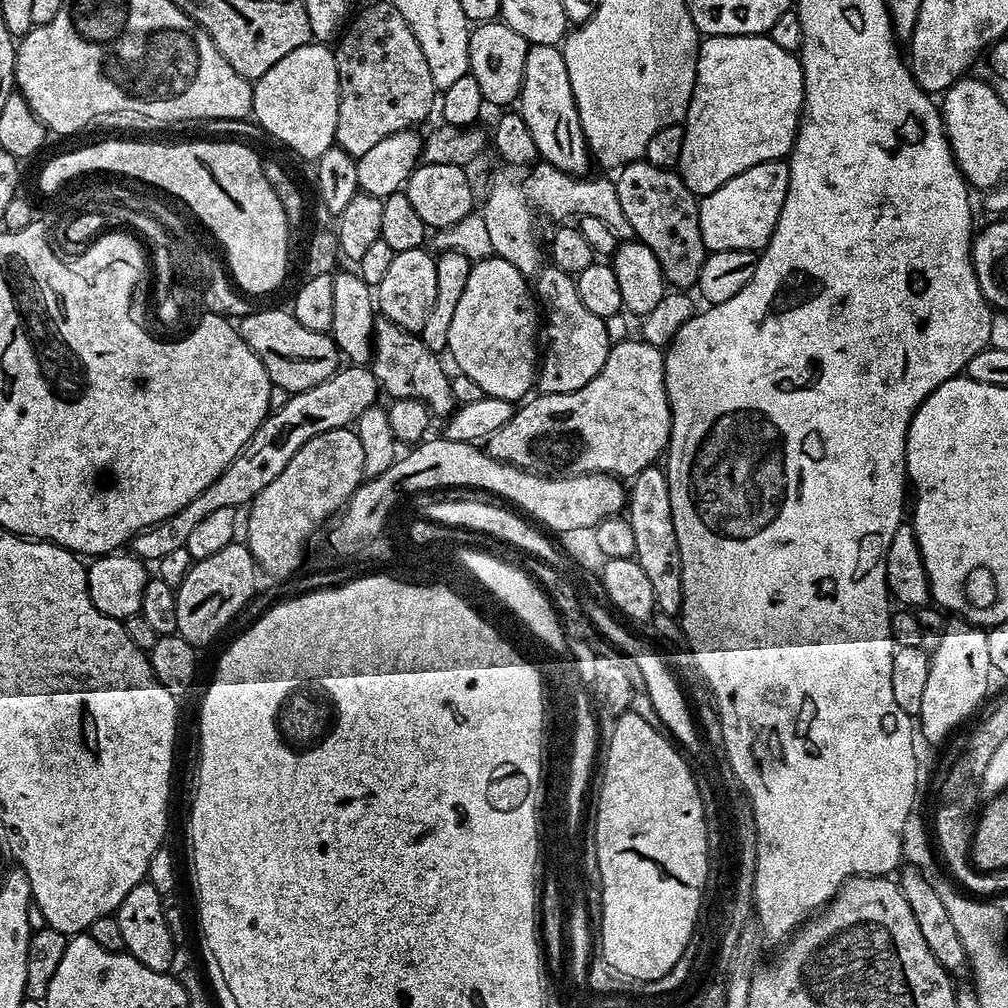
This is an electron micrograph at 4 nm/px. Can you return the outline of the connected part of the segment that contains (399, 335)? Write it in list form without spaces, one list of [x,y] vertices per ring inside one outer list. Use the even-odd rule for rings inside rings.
[[[380,318],[376,321],[372,351],[374,353],[370,367],[376,376],[381,389],[389,392],[392,398],[419,398],[429,405],[435,406],[440,396],[449,395],[450,384],[444,373],[441,357],[422,342],[415,331],[407,332],[403,323],[391,318]],[[448,380],[448,384],[447,384]]]

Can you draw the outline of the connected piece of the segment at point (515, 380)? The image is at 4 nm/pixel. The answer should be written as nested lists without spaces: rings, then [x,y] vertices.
[[[491,255],[473,263],[466,278],[466,290],[462,290],[462,299],[450,321],[446,352],[452,355],[462,375],[478,382],[485,396],[520,402],[533,391],[538,371],[538,304],[529,281],[510,262]]]

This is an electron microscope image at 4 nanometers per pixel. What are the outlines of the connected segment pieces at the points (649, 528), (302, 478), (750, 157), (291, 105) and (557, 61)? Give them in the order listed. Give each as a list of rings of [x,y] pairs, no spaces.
[[[653,466],[631,477],[630,487],[626,492],[626,519],[634,529],[636,551],[634,559],[651,583],[655,607],[664,616],[679,617],[684,610],[682,554],[678,550],[678,534],[674,534],[674,514],[670,510],[670,486],[667,471],[663,467]]]
[[[351,427],[326,430],[326,434],[318,434],[318,438],[310,438],[306,446],[286,462],[286,470],[262,490],[252,503],[247,505],[248,537],[246,543],[252,551],[257,565],[264,568],[272,576],[288,576],[304,560],[304,551],[308,548],[308,539],[315,534],[316,528],[324,524],[324,520],[331,521],[347,504],[350,497],[356,493],[357,488],[364,483],[364,459],[362,458],[362,442],[358,434]]]
[[[768,35],[763,36],[704,36],[699,41],[696,50],[696,81],[690,98],[688,115],[684,117],[684,137],[682,138],[682,158],[678,165],[680,177],[686,182],[686,186],[698,198],[710,195],[718,186],[730,182],[742,170],[750,166],[758,166],[767,160],[784,160],[791,153],[792,143],[796,141],[796,127],[800,124],[800,114],[804,110],[804,71],[800,65],[799,55],[795,52],[782,50]]]
[[[313,42],[290,50],[282,62],[274,62],[252,90],[252,116],[276,140],[281,140],[304,160],[316,162],[336,143],[338,122],[338,70],[335,51],[327,43]]]
[[[534,44],[529,47],[526,70],[522,70],[518,111],[534,137],[536,155],[543,163],[553,164],[570,176],[583,177],[589,171],[588,143],[578,118],[574,94],[570,90],[570,74],[566,70],[564,54],[557,45]]]

